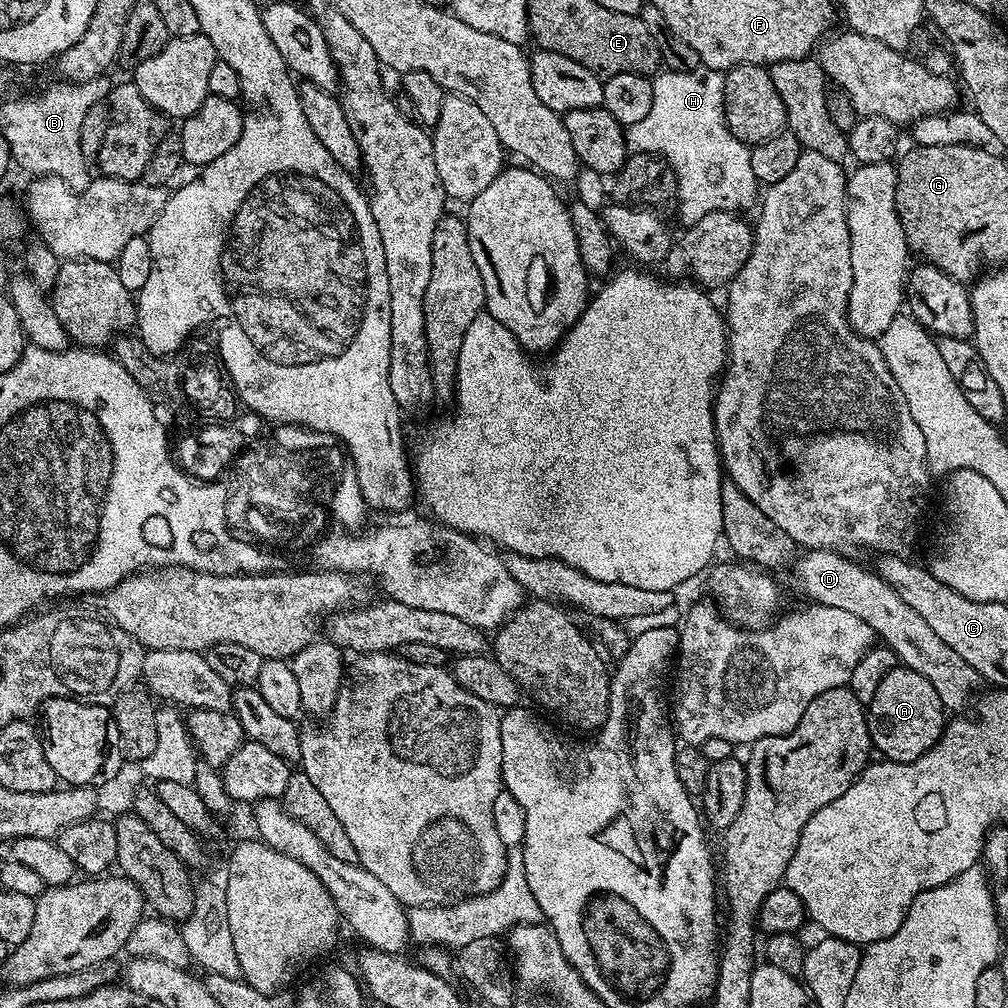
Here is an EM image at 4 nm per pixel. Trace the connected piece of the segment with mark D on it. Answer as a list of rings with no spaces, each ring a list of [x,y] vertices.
[[[811,549],[801,553],[793,563],[793,586],[811,603],[834,606],[847,610],[865,621],[873,633],[895,653],[905,668],[921,674],[938,692],[938,698],[947,711],[958,712],[968,700],[975,684],[979,683],[976,671],[959,657],[938,634],[931,629],[916,610],[906,605],[880,576],[844,558],[833,549]]]

